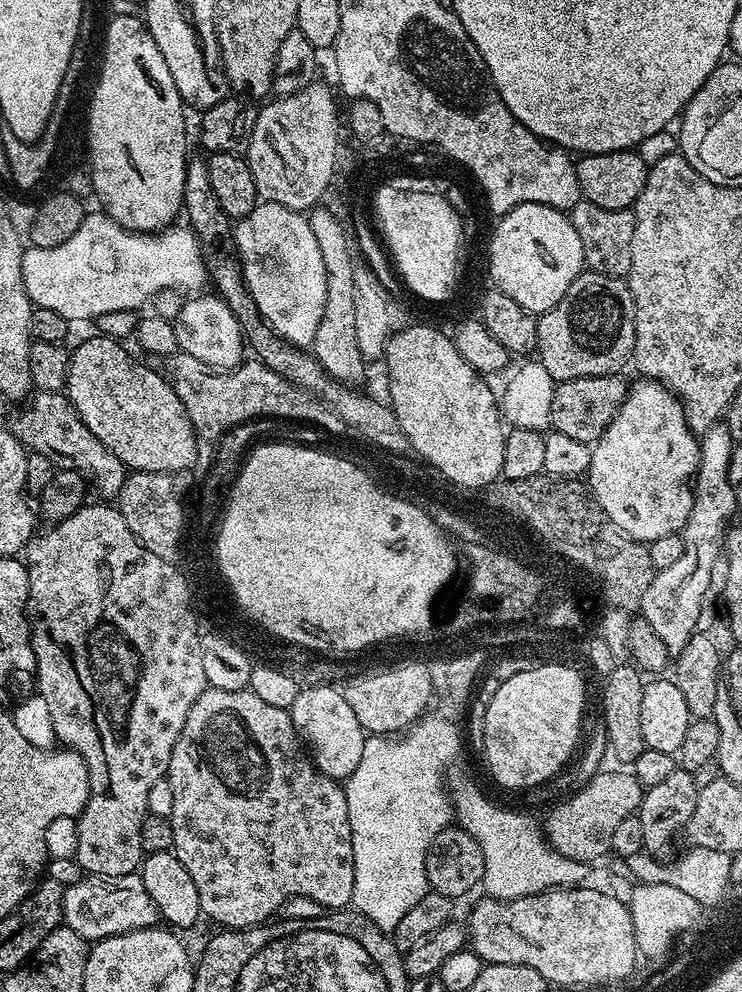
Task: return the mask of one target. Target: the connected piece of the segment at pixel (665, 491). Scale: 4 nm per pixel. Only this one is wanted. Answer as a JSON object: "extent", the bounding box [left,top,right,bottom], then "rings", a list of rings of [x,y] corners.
{"extent":[586,378,700,542],"rings":[[[640,378],[637,379],[637,381],[637,384],[633,383],[631,387],[629,387],[627,398],[622,402],[618,414],[614,414],[614,422],[610,422],[610,426],[606,426],[602,438],[591,445],[592,457],[590,458],[590,466],[586,473],[586,483],[592,496],[598,502],[598,506],[602,506],[602,510],[608,515],[610,522],[614,522],[614,526],[621,528],[622,531],[632,537],[633,540],[651,542],[658,538],[666,538],[666,534],[680,532],[685,522],[690,518],[696,467],[700,461],[700,442],[697,433],[692,432],[686,422],[686,413],[684,412],[684,407],[680,405],[679,396],[676,396],[670,391],[667,384],[659,384],[658,381],[651,378]]]}

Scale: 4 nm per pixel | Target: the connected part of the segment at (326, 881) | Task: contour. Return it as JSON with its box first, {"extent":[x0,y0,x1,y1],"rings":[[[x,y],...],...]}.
{"extent":[166,688,354,930],"rings":[[[208,688],[200,695],[198,702],[194,702],[194,706],[190,706],[190,714],[186,714],[186,726],[182,726],[182,734],[178,734],[178,742],[174,742],[174,754],[170,754],[170,766],[168,767],[166,779],[174,792],[174,806],[170,817],[172,822],[172,848],[176,853],[176,857],[182,862],[182,866],[186,866],[186,871],[190,873],[190,878],[194,878],[194,887],[198,890],[198,902],[200,903],[201,913],[207,919],[209,916],[214,923],[220,924],[216,926],[224,930],[255,928],[265,922],[271,921],[281,911],[283,904],[295,896],[305,896],[306,898],[313,899],[314,902],[320,903],[326,910],[344,910],[351,905],[352,895],[354,894],[354,846],[352,845],[352,831],[350,830],[350,814],[346,806],[346,794],[343,787],[337,781],[319,772],[316,769],[315,763],[306,755],[305,749],[302,747],[302,741],[296,734],[296,727],[292,724],[289,709],[268,705],[265,700],[258,698],[258,694],[254,694],[248,688],[243,688],[242,690]]]}

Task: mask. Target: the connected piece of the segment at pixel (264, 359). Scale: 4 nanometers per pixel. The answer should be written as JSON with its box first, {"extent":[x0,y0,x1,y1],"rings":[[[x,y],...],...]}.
{"extent":[182,155,406,448],"rings":[[[193,155],[188,159],[186,182],[183,183],[182,210],[185,217],[188,216],[188,226],[196,234],[196,239],[202,247],[202,252],[208,267],[209,279],[211,280],[211,283],[212,280],[214,282],[215,288],[213,289],[217,292],[220,299],[226,302],[226,304],[230,307],[231,313],[234,314],[234,318],[239,323],[240,331],[243,333],[245,338],[245,343],[249,346],[251,351],[253,349],[256,352],[257,356],[255,357],[268,369],[274,370],[280,376],[298,380],[298,382],[302,382],[302,384],[306,384],[306,386],[310,386],[310,388],[318,390],[324,398],[328,398],[328,400],[336,406],[336,410],[338,410],[338,412],[340,412],[340,414],[342,414],[342,416],[344,416],[344,418],[346,418],[352,426],[356,426],[356,428],[360,428],[364,434],[368,434],[368,436],[372,436],[372,438],[380,440],[380,444],[390,446],[390,448],[404,448],[404,446],[406,446],[406,440],[404,440],[404,436],[402,436],[402,432],[400,432],[400,428],[398,428],[396,420],[394,420],[394,418],[392,418],[392,416],[390,416],[384,408],[380,408],[380,406],[372,404],[370,400],[366,400],[366,398],[362,398],[362,396],[358,396],[358,394],[354,394],[354,392],[350,392],[350,390],[346,390],[346,388],[342,388],[342,386],[334,384],[331,376],[329,376],[321,364],[318,363],[315,356],[301,347],[280,339],[280,337],[276,335],[276,332],[264,322],[264,316],[258,310],[258,306],[257,303],[254,302],[252,292],[249,291],[247,286],[245,286],[244,273],[240,268],[240,263],[236,259],[235,253],[233,252],[235,249],[235,235],[232,222],[229,216],[227,216],[227,214],[222,210],[221,204],[216,199],[214,195],[214,188],[210,186],[209,168],[205,157],[201,156],[200,158]]]}

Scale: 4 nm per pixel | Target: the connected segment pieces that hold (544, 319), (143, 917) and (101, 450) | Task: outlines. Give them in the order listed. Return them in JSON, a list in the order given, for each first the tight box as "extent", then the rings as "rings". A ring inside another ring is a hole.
[{"extent":[536,270,636,382],"rings":[[[591,270],[580,273],[578,278],[566,290],[562,302],[549,312],[539,313],[536,321],[536,351],[540,364],[546,366],[550,378],[557,382],[591,376],[614,376],[620,367],[631,361],[636,341],[636,307],[634,298],[628,289],[627,279],[618,276],[598,274]]]},{"extent":[64,872,160,941],"rings":[[[136,872],[125,876],[85,875],[84,879],[64,890],[64,924],[86,941],[155,928],[160,923],[158,906],[154,906],[150,894],[146,894],[146,886],[142,886],[142,878]]]},{"extent":[10,392,126,497],"rings":[[[36,392],[27,404],[28,409],[18,413],[10,423],[12,435],[31,451],[50,458],[57,469],[80,472],[93,489],[96,487],[104,495],[101,497],[116,497],[122,490],[126,475],[124,463],[110,450],[106,450],[106,446],[102,446],[94,434],[90,434],[86,422],[82,422],[67,395],[64,392]]]}]

